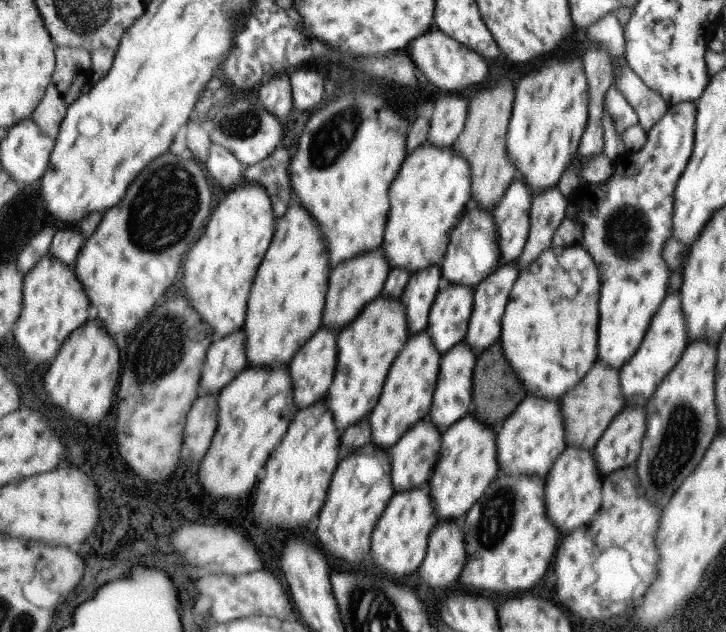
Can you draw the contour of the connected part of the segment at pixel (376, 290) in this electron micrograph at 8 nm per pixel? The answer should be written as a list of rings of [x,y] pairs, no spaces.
[[[383,248],[357,256],[349,260],[347,264],[341,264],[337,270],[331,274],[331,288],[327,290],[327,320],[323,324],[327,328],[341,330],[343,326],[349,326],[367,304],[382,296],[386,287],[387,279],[390,278],[389,264],[387,264],[387,252]]]

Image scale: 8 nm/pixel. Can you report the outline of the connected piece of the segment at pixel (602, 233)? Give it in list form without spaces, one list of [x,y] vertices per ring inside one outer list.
[[[686,102],[676,105],[670,105],[670,111],[654,126],[653,130],[647,132],[647,140],[644,146],[636,152],[625,152],[619,155],[615,160],[614,172],[611,178],[607,178],[607,182],[601,184],[594,184],[588,182],[584,185],[587,192],[580,196],[575,194],[571,200],[575,202],[577,207],[577,214],[575,218],[583,225],[584,239],[582,245],[587,249],[587,252],[594,256],[595,262],[598,264],[599,272],[602,274],[603,296],[600,299],[600,312],[601,312],[601,328],[599,328],[599,358],[609,368],[617,368],[619,371],[630,362],[634,354],[642,346],[643,341],[646,339],[647,331],[654,316],[658,314],[659,308],[662,307],[663,301],[670,292],[671,286],[671,270],[663,260],[661,252],[663,244],[671,238],[671,230],[673,230],[673,220],[675,216],[675,192],[678,191],[679,179],[682,178],[683,172],[686,171],[687,165],[694,156],[696,128],[698,123],[698,105],[694,102]]]

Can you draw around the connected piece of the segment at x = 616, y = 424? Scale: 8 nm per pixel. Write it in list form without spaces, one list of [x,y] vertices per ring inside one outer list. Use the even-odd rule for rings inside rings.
[[[637,406],[625,407],[594,448],[595,460],[599,464],[599,472],[604,478],[611,472],[627,468],[638,462],[642,454],[643,441],[646,438],[646,408]]]

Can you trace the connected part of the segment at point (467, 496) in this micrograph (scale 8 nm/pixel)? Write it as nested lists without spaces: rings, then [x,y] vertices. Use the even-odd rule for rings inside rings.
[[[473,412],[467,414],[443,432],[443,446],[429,482],[435,509],[443,522],[461,520],[461,516],[465,516],[473,508],[473,504],[486,494],[487,488],[501,472],[498,438],[495,438],[495,432],[491,428],[485,428],[473,416]]]

